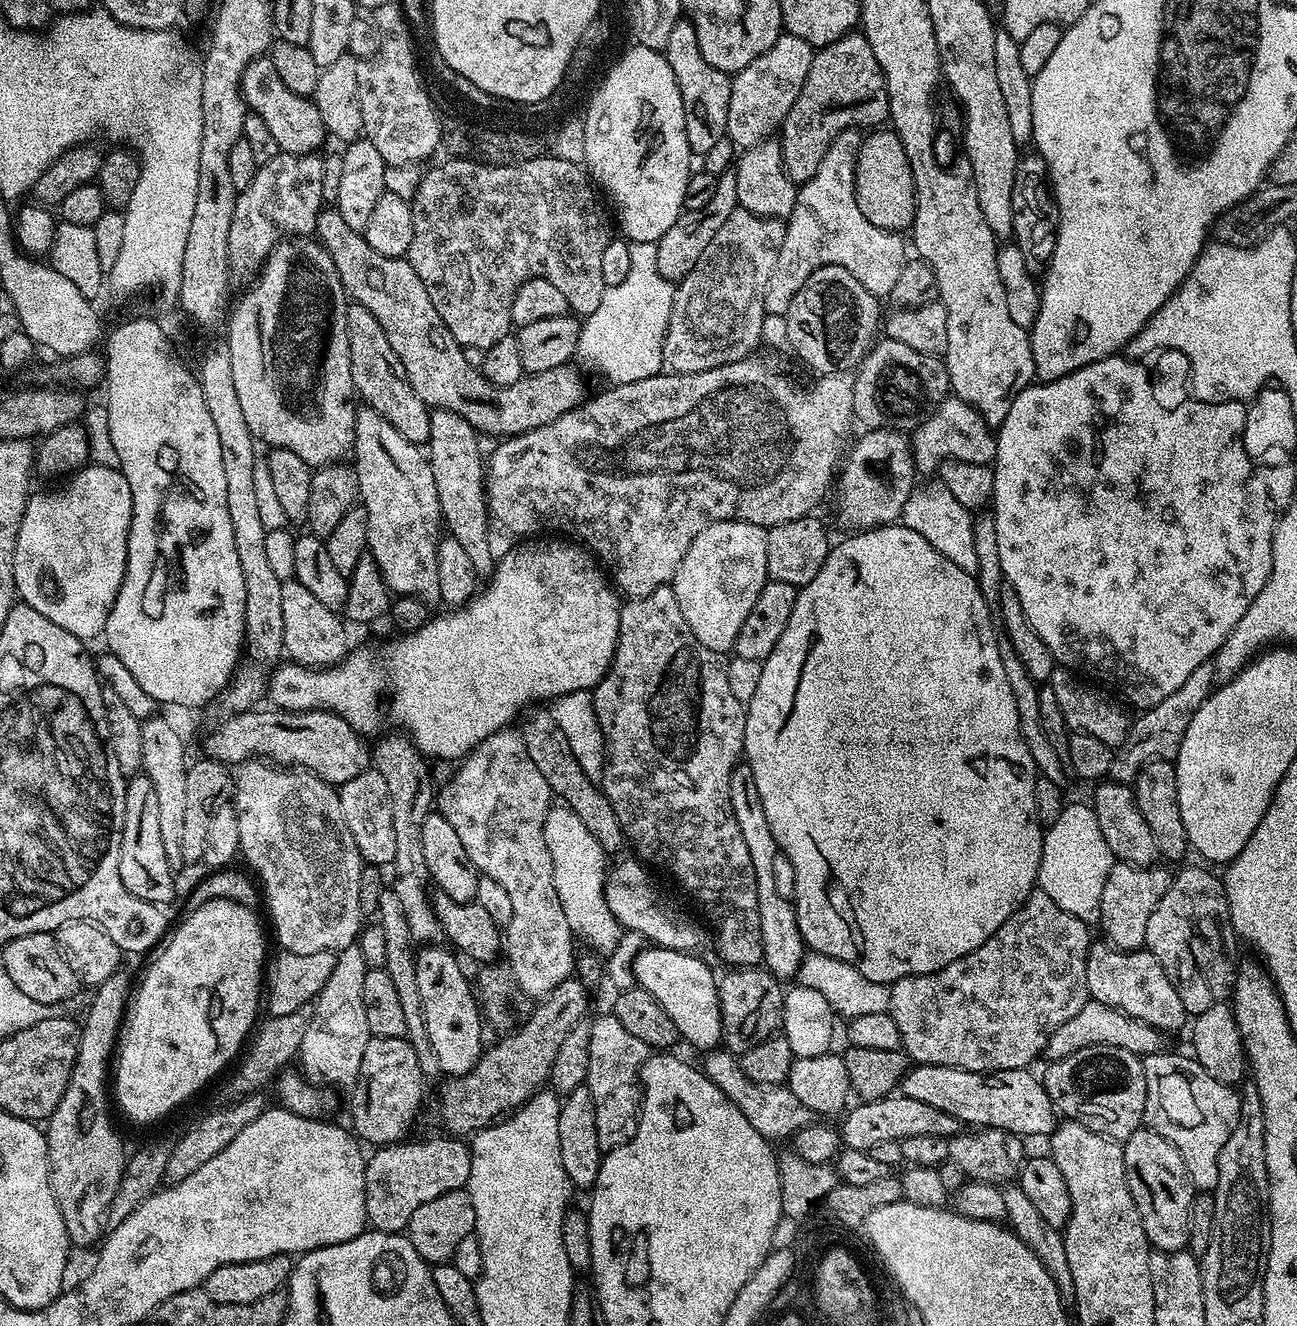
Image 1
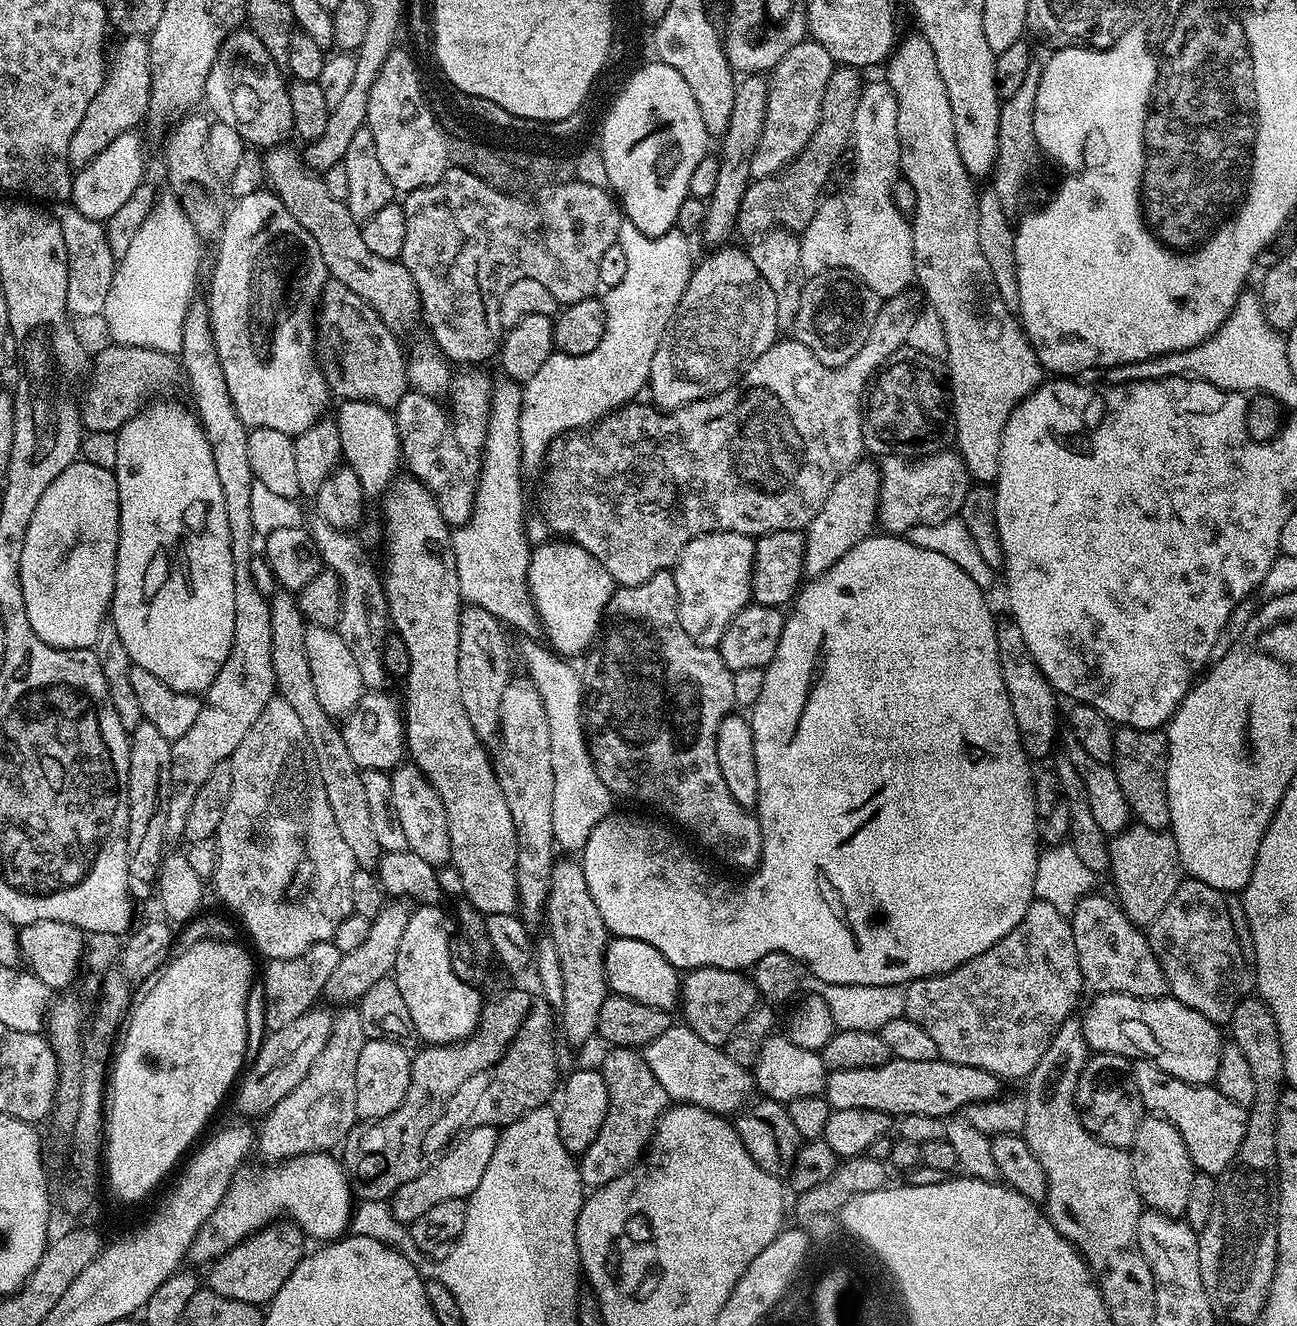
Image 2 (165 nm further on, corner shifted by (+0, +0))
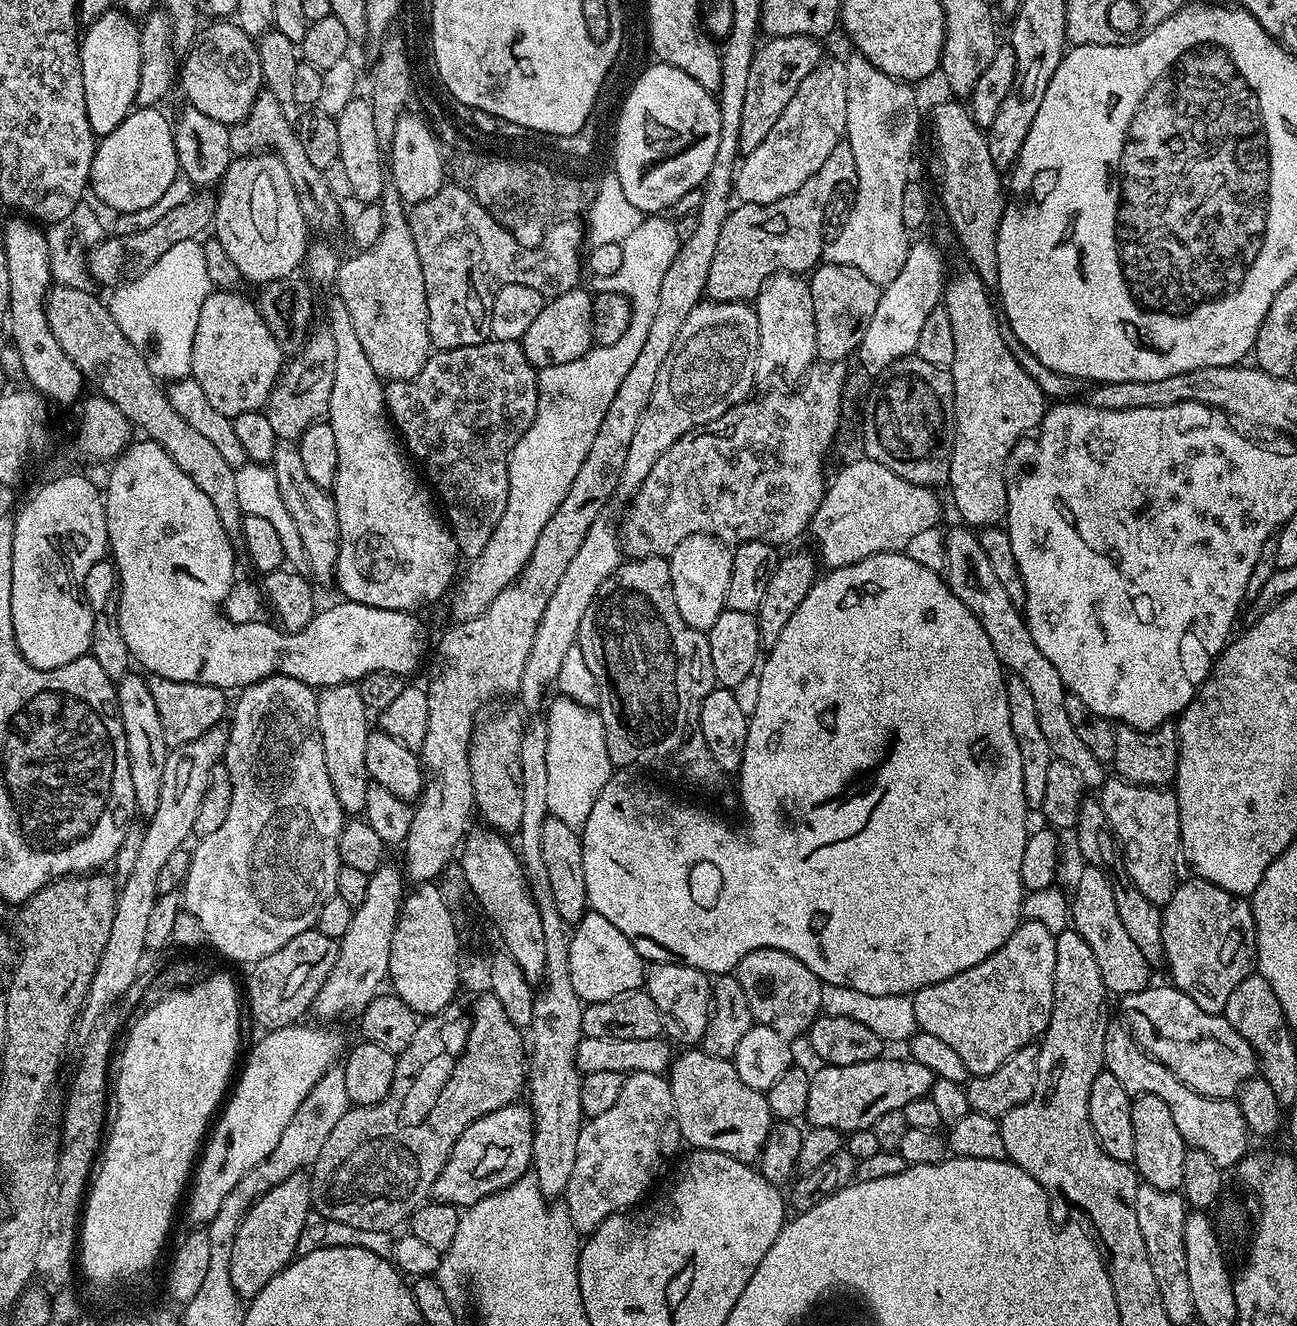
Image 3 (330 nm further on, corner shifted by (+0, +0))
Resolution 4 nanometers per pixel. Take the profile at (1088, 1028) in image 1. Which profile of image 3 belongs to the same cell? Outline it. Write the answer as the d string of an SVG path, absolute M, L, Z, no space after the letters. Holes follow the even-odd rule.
M1149 986L1119 1001L1124 1011L1123 1023L1132 1033L1136 1044L1158 1062L1162 1062L1190 1090L1203 1096L1231 1100L1236 1093L1257 1075L1256 1052L1230 1026L1219 1012L1207 1012L1175 986L1155 988Z

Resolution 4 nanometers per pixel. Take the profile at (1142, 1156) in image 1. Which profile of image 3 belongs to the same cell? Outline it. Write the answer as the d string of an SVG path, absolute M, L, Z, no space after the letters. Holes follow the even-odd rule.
M1154 1094L1135 1097L1130 1110L1130 1122L1134 1122L1134 1158L1132 1164L1141 1181L1158 1190L1180 1192L1182 1189L1182 1170L1185 1169L1188 1148L1178 1126L1170 1115L1170 1106Z

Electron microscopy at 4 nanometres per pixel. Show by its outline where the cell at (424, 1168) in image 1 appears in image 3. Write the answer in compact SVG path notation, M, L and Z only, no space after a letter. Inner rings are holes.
M517 1102L507 1104L482 1118L478 1118L454 1142L450 1154L446 1158L446 1166L442 1166L442 1174L432 1187L432 1196L441 1204L455 1204L461 1210L467 1210L473 1204L490 1194L500 1192L508 1188L514 1182L518 1182L524 1176L529 1175L532 1167L532 1143L534 1142L534 1117L532 1109L527 1103Z

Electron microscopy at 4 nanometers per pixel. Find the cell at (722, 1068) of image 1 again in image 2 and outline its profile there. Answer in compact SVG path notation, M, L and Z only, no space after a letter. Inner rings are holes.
M680 1022L673 1023L662 1038L654 1038L654 1042L644 1045L642 1055L672 1102L698 1104L713 1110L739 1109L754 1092L754 1076L745 1065L728 1055L723 1047L703 1040Z

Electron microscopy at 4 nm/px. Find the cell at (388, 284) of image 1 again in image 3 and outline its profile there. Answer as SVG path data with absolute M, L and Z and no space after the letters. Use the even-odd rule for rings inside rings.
M262 90L256 95L254 106L250 106L250 114L246 114L244 120L231 125L230 150L233 157L251 156L253 154L272 153L286 166L286 174L290 174L290 182L294 182L294 194L298 194L298 206L302 206L304 220L309 229L316 234L328 234L340 224L341 201L330 194L330 186L326 186L326 178L318 166L313 166L306 155L306 149L302 147L300 133L294 127L293 121L282 114L282 106L278 106L278 98L267 90Z

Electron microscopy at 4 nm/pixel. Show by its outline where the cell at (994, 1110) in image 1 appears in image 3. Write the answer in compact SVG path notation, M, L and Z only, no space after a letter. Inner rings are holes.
M911 1058L888 1059L858 1062L854 1066L824 1064L817 1072L813 1071L804 1120L814 1128L837 1128L841 1134L851 1134L871 1128L882 1114L899 1112L906 1102L929 1095L934 1077L926 1066Z

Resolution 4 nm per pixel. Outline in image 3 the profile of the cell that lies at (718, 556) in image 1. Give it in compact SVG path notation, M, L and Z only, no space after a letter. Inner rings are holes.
M703 532L690 534L690 538L678 542L673 550L668 565L674 590L674 602L678 606L678 614L686 618L692 628L707 630L718 622L718 614L726 607L726 590L730 590L730 574L732 573L733 549L716 536Z

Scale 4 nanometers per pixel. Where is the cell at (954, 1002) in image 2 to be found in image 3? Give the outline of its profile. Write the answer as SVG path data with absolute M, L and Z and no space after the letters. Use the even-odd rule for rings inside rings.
M1024 920L978 966L970 966L970 970L962 970L962 974L954 974L954 978L946 978L946 982L938 982L934 986L920 988L912 996L914 1002L914 1018L919 1031L934 1034L934 1038L942 1038L966 1062L972 1076L990 1074L1006 1062L1018 1050L1028 1044L1035 1044L1048 1029L1052 1007L1056 1004L1056 963L1060 960L1060 952L1056 949L1057 933L1042 926L1042 922Z

